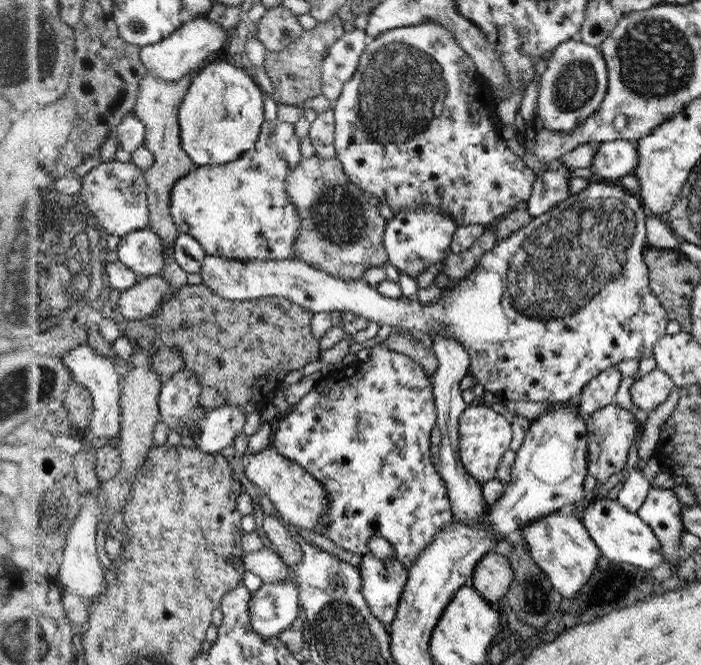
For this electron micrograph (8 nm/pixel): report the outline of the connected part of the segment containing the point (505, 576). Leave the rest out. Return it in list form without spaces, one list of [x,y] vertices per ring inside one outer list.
[[[488,551],[475,566],[474,588],[487,602],[500,605],[513,580],[509,557]]]

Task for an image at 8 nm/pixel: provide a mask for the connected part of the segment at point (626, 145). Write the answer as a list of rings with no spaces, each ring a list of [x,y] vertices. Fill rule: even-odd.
[[[616,140],[598,144],[590,168],[594,175],[613,183],[620,177],[634,175],[638,162],[636,141]]]

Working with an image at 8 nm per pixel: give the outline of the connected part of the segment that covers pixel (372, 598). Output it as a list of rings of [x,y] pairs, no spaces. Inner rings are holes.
[[[372,551],[361,558],[362,595],[371,614],[382,624],[390,626],[397,614],[402,592],[408,583],[408,571],[396,555],[378,559]]]

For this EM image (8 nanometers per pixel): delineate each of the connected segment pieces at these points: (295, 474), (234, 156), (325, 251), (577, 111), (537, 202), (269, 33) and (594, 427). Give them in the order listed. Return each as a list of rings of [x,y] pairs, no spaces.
[[[275,444],[248,456],[248,460],[249,463],[245,469],[247,477],[272,500],[284,521],[294,524],[298,528],[310,529],[317,533],[316,528],[323,521],[324,514],[331,509],[331,499],[328,498],[327,487],[315,475],[304,470],[299,463],[284,458]]]
[[[215,58],[195,77],[183,108],[181,109],[181,127],[183,128],[183,145],[195,160],[198,167],[209,165],[228,165],[240,161],[245,154],[259,145],[267,122],[266,93],[252,72],[238,68],[238,63],[231,59]]]
[[[337,158],[303,159],[285,180],[285,189],[290,202],[298,209],[302,222],[299,237],[295,239],[295,248],[298,258],[306,261],[314,268],[330,273],[334,278],[345,280],[362,279],[364,273],[372,267],[382,267],[388,262],[387,250],[382,246],[384,233],[384,218],[378,214],[376,205],[366,202],[366,194],[362,187],[352,182],[350,176],[343,171],[343,166]]]
[[[573,39],[564,41],[550,53],[548,65],[538,79],[538,110],[534,115],[537,127],[558,133],[574,132],[599,111],[608,90],[607,61],[603,53],[589,43]]]
[[[554,165],[551,169],[536,176],[535,186],[531,196],[524,203],[530,216],[537,217],[548,210],[552,210],[558,204],[571,195],[569,169],[566,166]]]
[[[284,5],[269,9],[258,26],[258,35],[270,51],[280,51],[302,36],[305,30],[298,16]]]
[[[616,402],[607,404],[604,408],[593,412],[588,418],[588,455],[587,455],[587,475],[596,478],[598,482],[608,480],[614,473],[620,473],[626,468],[628,450],[640,436],[642,428],[636,415],[632,411],[620,407]]]

